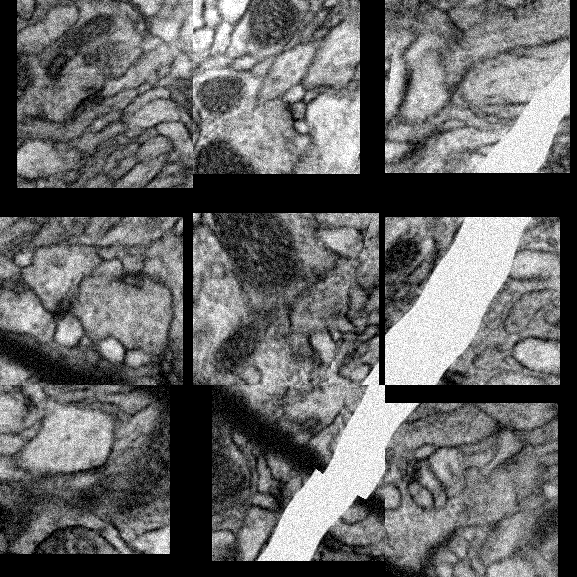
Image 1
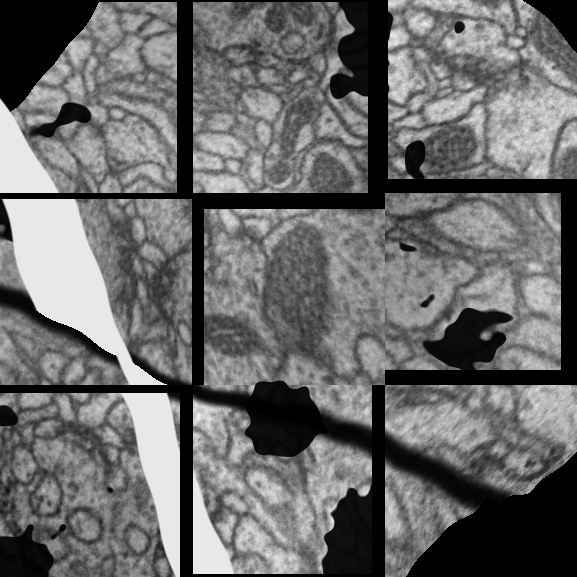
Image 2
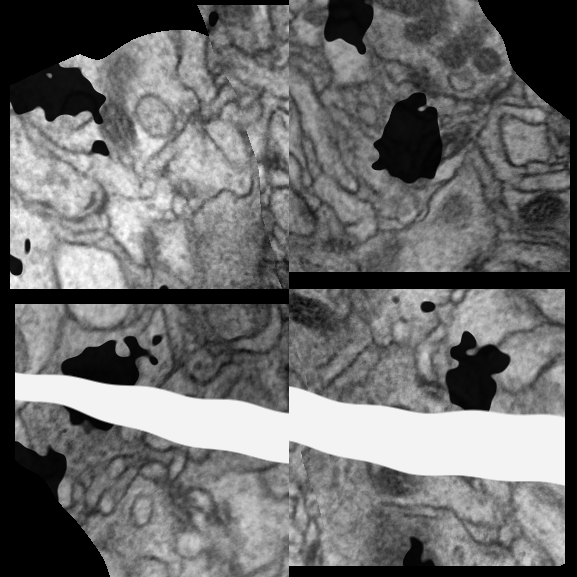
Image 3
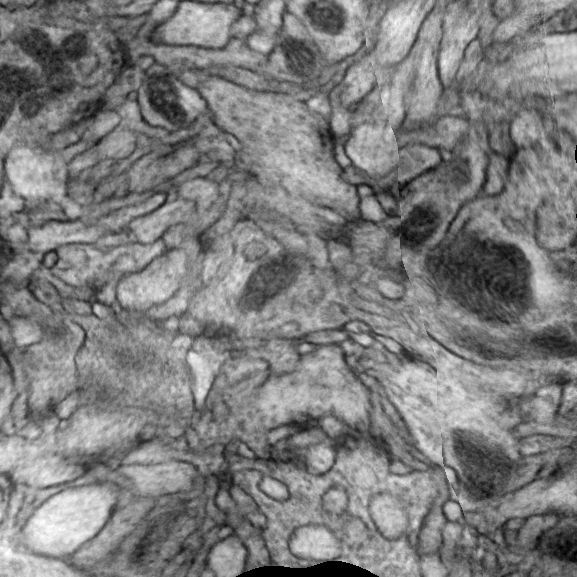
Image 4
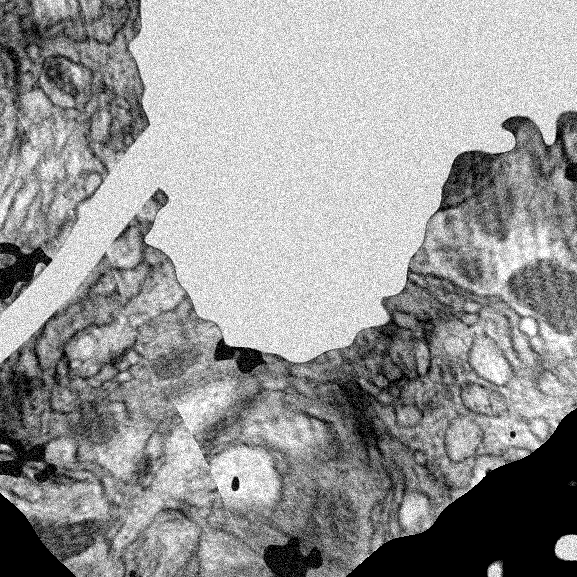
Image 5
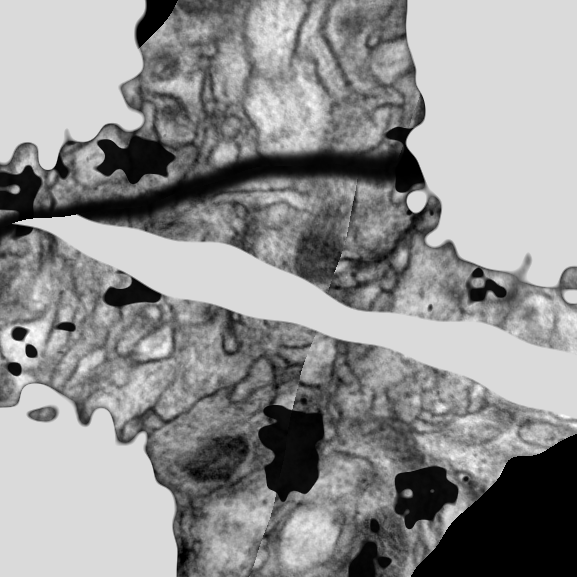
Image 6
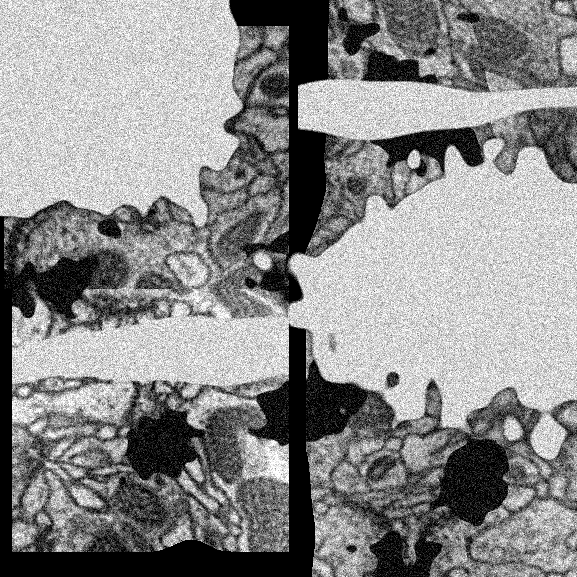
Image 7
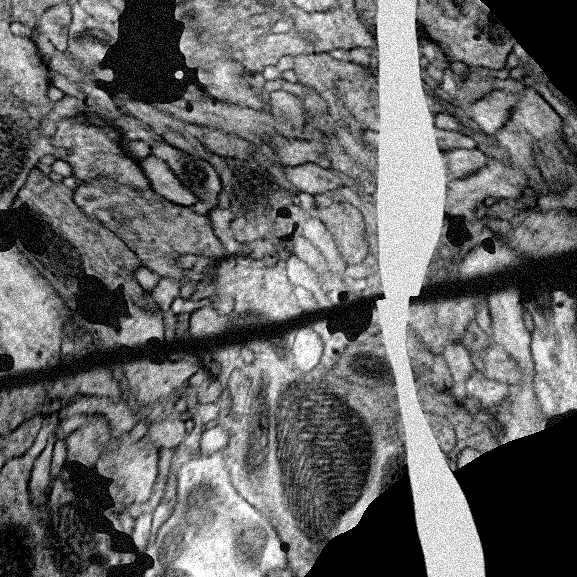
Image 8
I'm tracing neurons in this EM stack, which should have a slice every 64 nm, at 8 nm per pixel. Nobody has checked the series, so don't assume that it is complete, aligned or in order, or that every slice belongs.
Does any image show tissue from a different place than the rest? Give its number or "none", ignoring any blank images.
none

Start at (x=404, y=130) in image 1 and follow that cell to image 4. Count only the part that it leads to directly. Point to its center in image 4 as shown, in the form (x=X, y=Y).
(x=389, y=204)

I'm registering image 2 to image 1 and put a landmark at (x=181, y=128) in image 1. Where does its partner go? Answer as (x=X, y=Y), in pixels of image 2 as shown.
(x=268, y=139)

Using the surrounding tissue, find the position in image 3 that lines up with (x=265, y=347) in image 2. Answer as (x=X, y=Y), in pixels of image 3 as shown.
(x=326, y=323)

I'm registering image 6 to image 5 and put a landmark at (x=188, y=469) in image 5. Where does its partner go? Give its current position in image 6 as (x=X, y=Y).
(x=224, y=561)

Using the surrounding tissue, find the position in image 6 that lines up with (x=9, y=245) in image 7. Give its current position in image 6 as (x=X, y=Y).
(x=226, y=322)

